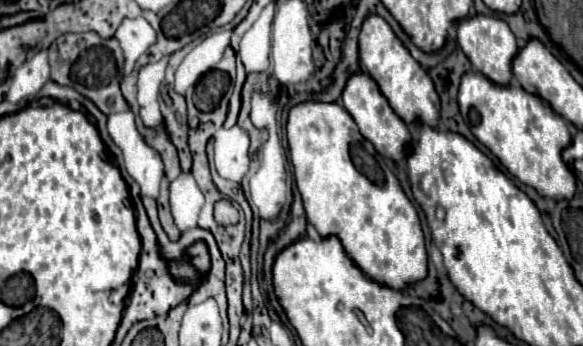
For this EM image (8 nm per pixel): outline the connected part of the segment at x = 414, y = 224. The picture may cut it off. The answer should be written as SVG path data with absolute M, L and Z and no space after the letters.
M304 101L288 111L288 147L294 165L296 187L302 195L308 223L316 227L322 237L336 235L348 257L370 277L394 289L404 289L408 283L426 277L426 249L424 233L418 213L406 193L402 191L396 175L384 163L382 155L358 133L358 125L338 103Z

